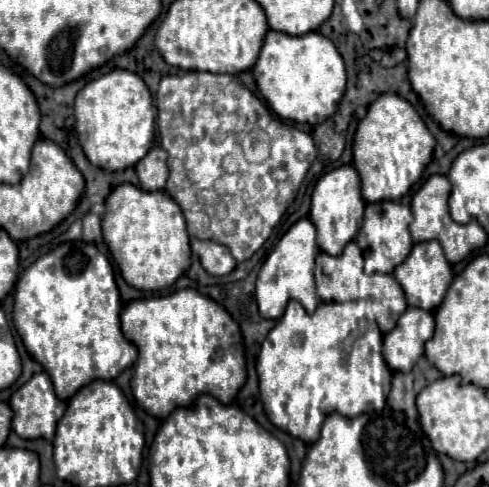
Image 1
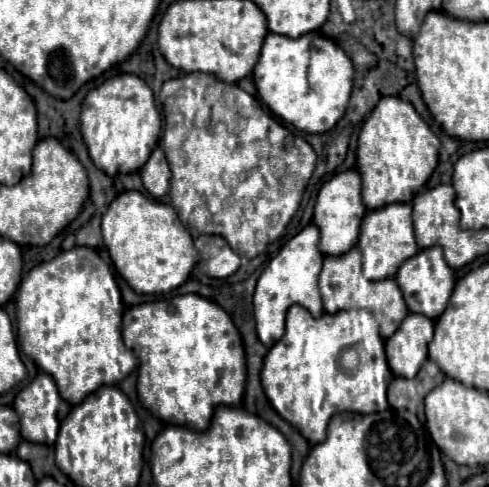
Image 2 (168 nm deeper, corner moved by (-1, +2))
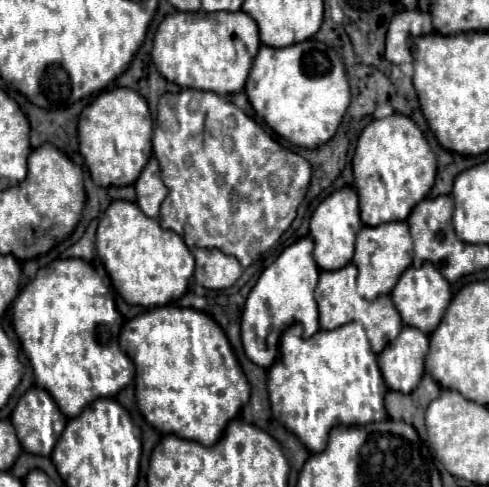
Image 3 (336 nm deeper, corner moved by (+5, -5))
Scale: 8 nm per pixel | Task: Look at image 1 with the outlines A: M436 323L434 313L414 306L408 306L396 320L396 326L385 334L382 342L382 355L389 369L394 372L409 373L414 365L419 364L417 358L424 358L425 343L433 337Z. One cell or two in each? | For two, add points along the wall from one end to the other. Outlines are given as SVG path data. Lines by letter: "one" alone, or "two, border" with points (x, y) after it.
A: one

